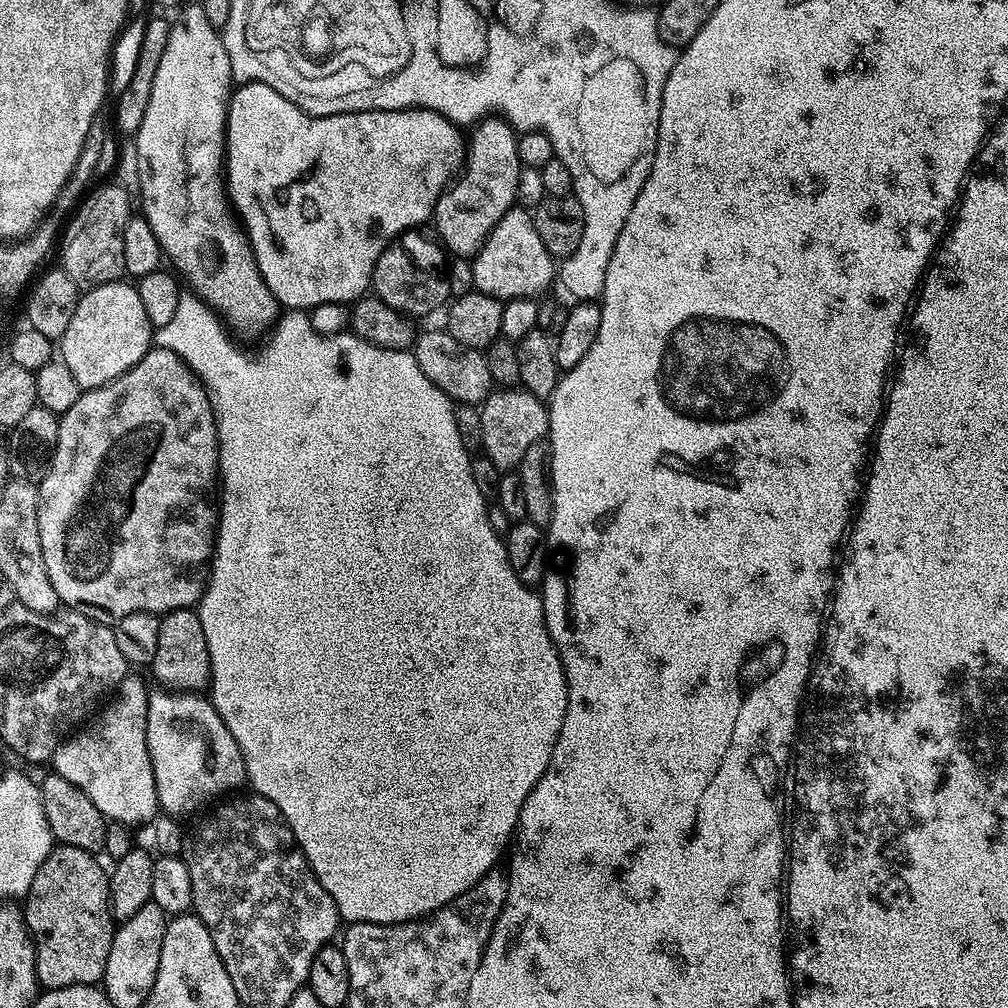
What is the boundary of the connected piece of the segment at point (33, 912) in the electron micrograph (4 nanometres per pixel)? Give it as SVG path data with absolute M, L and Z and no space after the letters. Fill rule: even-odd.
M57 843L42 866L38 866L38 874L34 874L34 882L30 882L28 895L23 897L24 922L36 946L36 978L41 989L99 985L103 981L106 958L110 958L110 946L117 925L112 919L109 873L96 860L99 859L93 853L78 850L78 846Z

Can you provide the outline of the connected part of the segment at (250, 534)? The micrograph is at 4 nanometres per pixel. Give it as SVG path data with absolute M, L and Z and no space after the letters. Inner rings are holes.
M195 294L181 295L178 302L178 310L166 326L155 329L154 344L157 348L169 348L187 362L192 372L204 384L208 391L208 397L212 399L212 410L216 414L216 433L220 438L220 474L218 477L222 487L218 492L218 511L220 522L216 529L216 550L212 554L212 562L208 574L208 586L204 590L204 597L200 599L198 611L202 622L202 634L206 634L206 646L210 654L210 666L212 678L210 681L210 699L218 710L222 722L226 722L226 730L234 734L234 742L238 742L238 750L242 750L244 765L248 771L246 780L251 791L260 796L270 798L274 806L284 815L284 821L288 823L289 830L294 834L296 844L303 850L308 860L312 873L322 882L326 894L334 898L336 909L340 912L341 921L348 924L358 922L374 922L375 924L395 924L405 920L415 920L430 916L442 906L446 906L454 898L458 898L470 886L479 882L482 876L488 873L488 869L497 867L496 859L500 851L507 849L510 837L516 831L516 824L520 821L520 811L526 802L526 798L534 790L534 786L546 774L550 766L550 758L554 754L554 746L560 737L562 722L566 718L568 709L568 687L564 677L564 668L560 665L560 656L556 653L556 647L544 625L544 602L539 591L533 590L524 584L518 574L514 574L514 566L510 566L510 558L506 554L506 546L503 539L490 526L488 510L489 501L478 490L474 483L472 473L473 457L462 446L462 434L456 421L456 408L454 402L418 366L415 355L411 351L399 348L379 348L377 344L371 344L369 340L363 340L360 336L349 334L347 331L334 333L333 336L323 336L316 332L312 325L311 315L304 310L288 310L277 319L271 329L272 341L257 356L247 356L240 348L235 348L228 341L230 332L222 323L219 315L213 312L199 296ZM276 552L284 552L284 572L272 572L272 636L268 640L260 640L260 684L240 684L240 636L248 636L248 620L244 620L244 608L248 608L248 600L264 600L264 596L256 593L256 588L264 584L260 580L260 572L268 572L272 568L272 560L276 560Z

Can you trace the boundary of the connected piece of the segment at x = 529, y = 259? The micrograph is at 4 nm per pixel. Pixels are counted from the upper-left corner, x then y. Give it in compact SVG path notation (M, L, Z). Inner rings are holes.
M514 206L494 226L490 238L482 246L482 250L477 252L472 260L472 269L474 270L474 282L476 283L475 291L484 292L487 296L494 296L501 302L517 300L518 298L540 298L540 295L547 290L551 284L554 284L554 258L542 246L542 238L538 238L538 230L532 221L532 212L527 208Z

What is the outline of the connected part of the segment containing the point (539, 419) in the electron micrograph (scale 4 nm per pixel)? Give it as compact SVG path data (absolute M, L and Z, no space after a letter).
M496 390L480 408L482 452L501 474L519 469L530 446L541 443L548 434L548 409L545 401L525 390Z

